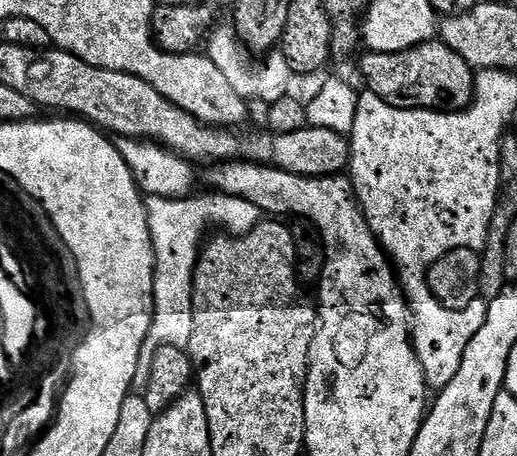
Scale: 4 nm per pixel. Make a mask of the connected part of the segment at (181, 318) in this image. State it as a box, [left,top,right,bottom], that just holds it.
[131,191,262,394]

